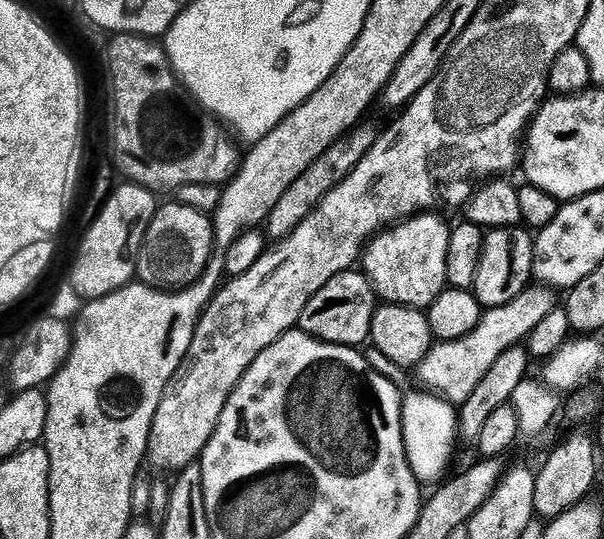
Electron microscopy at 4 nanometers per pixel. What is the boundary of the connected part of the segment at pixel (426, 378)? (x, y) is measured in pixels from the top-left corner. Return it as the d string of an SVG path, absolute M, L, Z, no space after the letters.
M521 294L511 304L485 310L480 324L467 336L454 342L438 341L434 345L416 371L418 380L428 393L444 398L446 402L464 404L470 401L486 385L487 379L504 359L501 357L521 341L524 343L554 309L555 298Z

